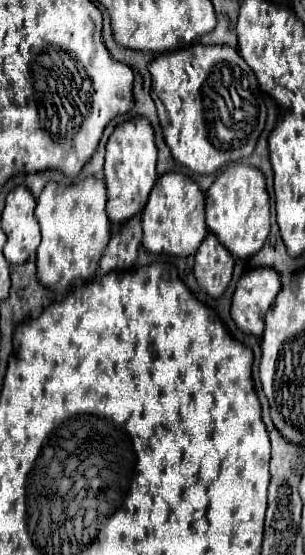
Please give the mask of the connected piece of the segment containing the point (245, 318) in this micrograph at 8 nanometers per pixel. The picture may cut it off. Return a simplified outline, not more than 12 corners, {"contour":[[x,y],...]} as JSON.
{"contour":[[254,268],[232,296],[232,318],[242,332],[262,336],[280,276]]}

